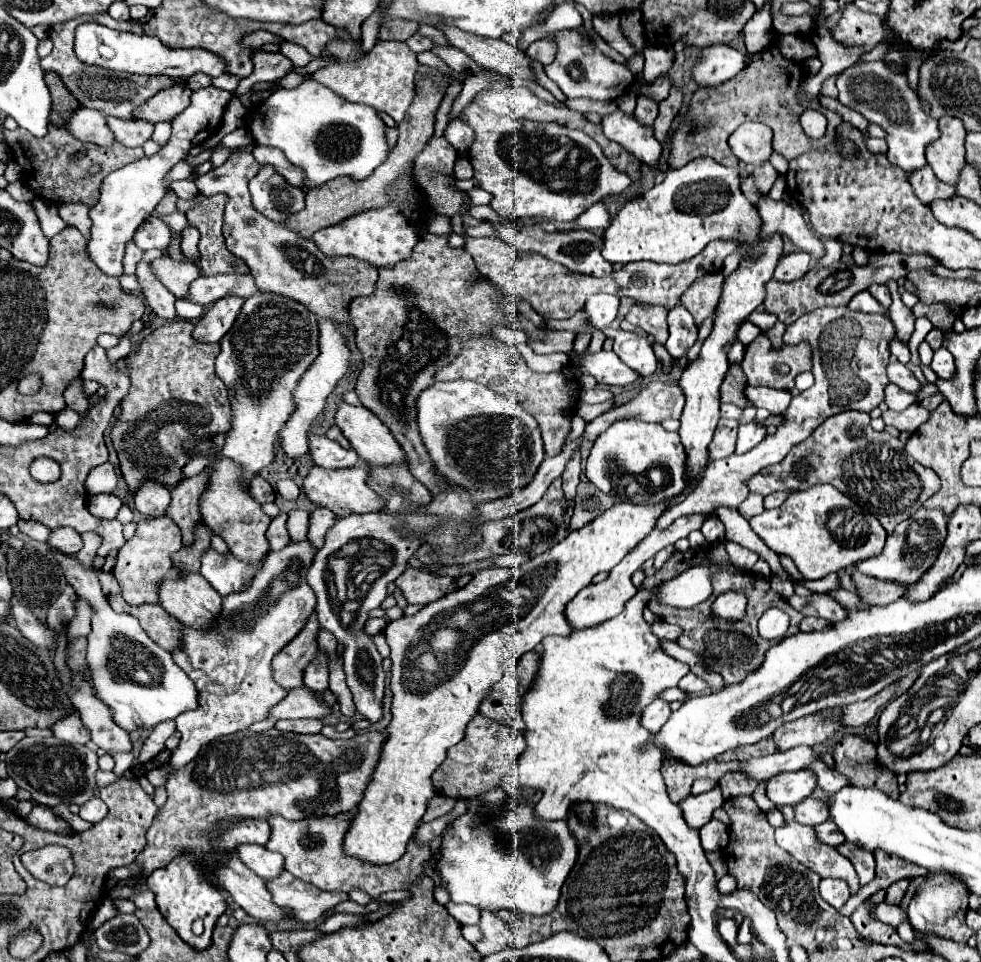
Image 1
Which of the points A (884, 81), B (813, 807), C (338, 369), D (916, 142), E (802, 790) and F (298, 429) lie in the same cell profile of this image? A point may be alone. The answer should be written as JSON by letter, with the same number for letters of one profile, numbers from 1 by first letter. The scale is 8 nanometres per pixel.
{"A":1,"B":2,"C":3,"D":1,"E":4,"F":3}

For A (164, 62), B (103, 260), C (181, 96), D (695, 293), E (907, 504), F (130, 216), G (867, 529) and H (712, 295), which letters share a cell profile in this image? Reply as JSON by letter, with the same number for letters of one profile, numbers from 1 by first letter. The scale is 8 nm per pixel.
{"A":1,"B":2,"C":3,"D":4,"E":5,"F":2,"G":6,"H":4}

